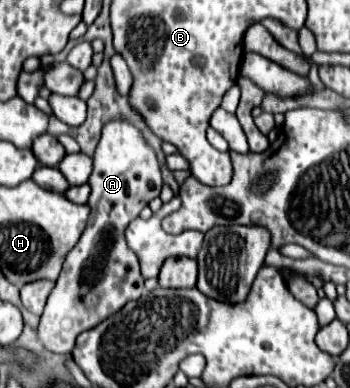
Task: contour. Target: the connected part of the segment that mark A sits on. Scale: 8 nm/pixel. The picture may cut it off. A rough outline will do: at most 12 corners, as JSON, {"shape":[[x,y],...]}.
{"shape":[[123,120],[93,154],[89,224],[37,330],[71,352],[143,294],[125,228],[163,186]]}

